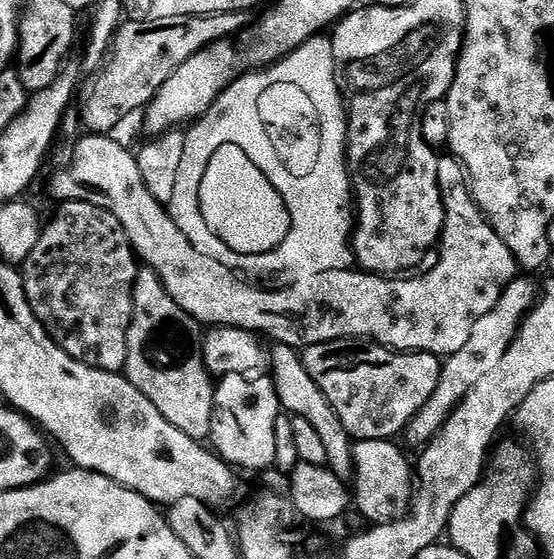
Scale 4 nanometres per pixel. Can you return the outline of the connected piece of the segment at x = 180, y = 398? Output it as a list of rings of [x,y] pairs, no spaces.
[[[147,267],[137,272],[132,287],[132,318],[122,373],[162,411],[162,419],[174,423],[182,435],[190,435],[190,439],[199,442],[211,438],[216,385],[204,365],[202,326],[170,299],[156,272]]]

